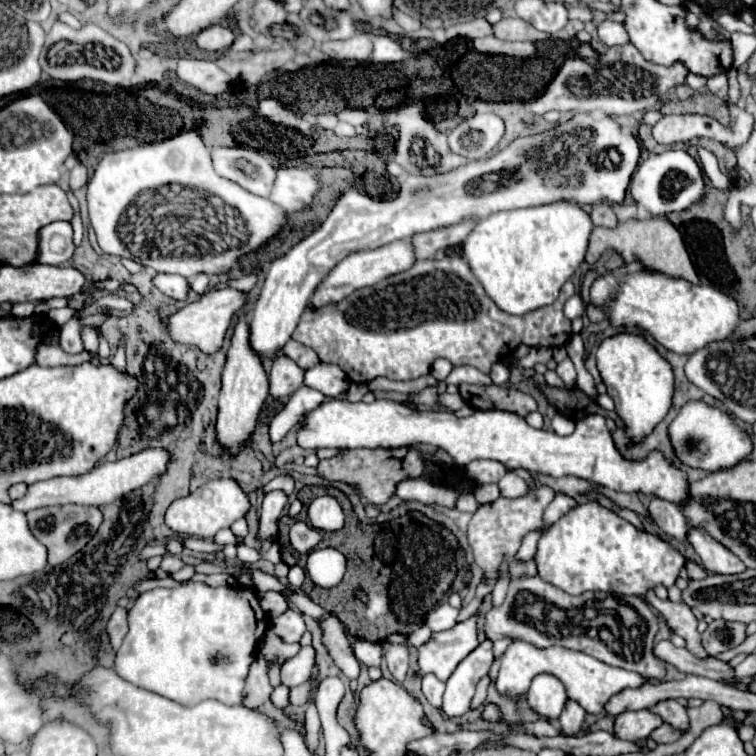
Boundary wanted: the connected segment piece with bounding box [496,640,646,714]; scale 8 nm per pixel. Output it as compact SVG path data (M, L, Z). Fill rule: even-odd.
M514 642L508 646L506 654L502 656L500 662L500 672L496 678L496 688L498 692L510 696L510 698L520 698L522 694L528 692L530 680L538 674L554 674L562 680L566 686L568 698L576 700L588 714L602 714L606 702L614 696L620 694L624 688L640 688L646 684L646 678L640 674L634 674L630 670L622 670L610 664L604 664L584 652L578 650L566 650L562 646L548 646L548 648L536 648L530 646L530 642Z

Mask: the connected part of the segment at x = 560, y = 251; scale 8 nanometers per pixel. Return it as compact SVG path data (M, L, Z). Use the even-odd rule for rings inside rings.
M574 202L500 210L474 226L464 242L464 258L498 308L528 314L558 298L562 284L584 262L592 228L590 216Z

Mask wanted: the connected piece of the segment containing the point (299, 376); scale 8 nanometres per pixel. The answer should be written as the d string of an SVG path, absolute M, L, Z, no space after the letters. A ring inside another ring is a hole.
M276 354L270 368L270 396L284 398L294 394L304 384L304 370L286 354Z

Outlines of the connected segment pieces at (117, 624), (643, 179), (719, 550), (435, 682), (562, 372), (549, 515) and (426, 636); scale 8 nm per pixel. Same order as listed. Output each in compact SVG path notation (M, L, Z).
M116 608L114 614L110 616L108 624L106 624L106 634L108 634L108 640L110 640L110 646L112 650L118 650L120 644L122 644L122 638L126 636L128 632L128 622L126 622L126 610L124 608Z
M672 148L672 150L664 150L662 154L652 154L638 164L636 172L632 174L630 194L648 212L670 214L702 202L706 196L706 180L702 176L698 162L688 152L680 148Z
M690 528L688 540L694 546L696 554L700 556L702 566L710 574L740 574L742 570L746 570L746 566L738 556L734 556L730 550L726 550L720 542L716 542L706 532Z
M426 674L426 676L422 678L422 694L426 696L426 700L428 700L434 708L440 708L440 706L442 706L444 684L442 684L434 674Z
M566 358L566 360L562 360L562 362L558 364L556 374L566 382L568 388L574 388L574 386L576 386L576 370L574 370L574 364L572 364L570 358Z
M558 492L556 498L552 500L552 504L550 504L550 506L546 508L546 512L544 512L546 524L556 522L556 520L562 518L564 514L568 514L574 506L578 506L578 502L576 502L572 496L568 496L568 494L564 494L564 492Z
M422 625L416 631L408 635L409 642L415 648L427 642L431 637L431 630L426 625Z

